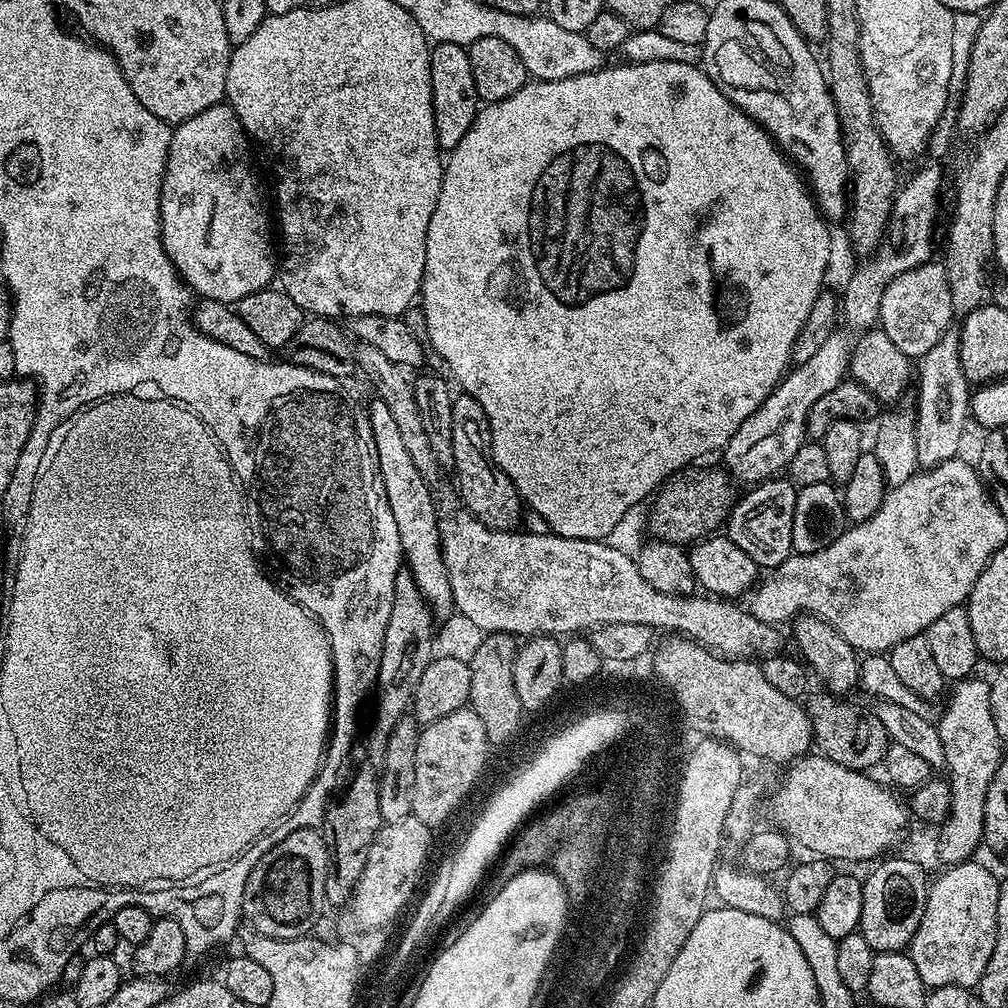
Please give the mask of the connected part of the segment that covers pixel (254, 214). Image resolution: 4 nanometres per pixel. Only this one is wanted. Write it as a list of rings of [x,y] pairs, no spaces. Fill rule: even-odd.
[[[221,102],[210,106],[206,110],[202,110],[202,114],[194,114],[194,118],[172,128],[168,161],[164,167],[164,181],[160,187],[160,237],[170,262],[176,267],[176,273],[183,278],[184,283],[192,289],[197,297],[205,300],[217,300],[229,306],[245,300],[250,294],[269,287],[278,272],[277,257],[268,256],[272,252],[272,236],[268,233],[268,216],[264,213],[264,200],[260,197],[260,184],[256,181],[255,170],[252,169],[252,152],[248,149],[248,144],[250,145],[250,137],[244,131],[242,122],[236,111],[232,109],[232,105]]]

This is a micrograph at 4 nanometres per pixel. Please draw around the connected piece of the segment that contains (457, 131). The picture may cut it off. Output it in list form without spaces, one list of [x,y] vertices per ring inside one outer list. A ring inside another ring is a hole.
[[[436,44],[430,52],[430,82],[436,140],[441,149],[451,150],[466,138],[466,130],[470,130],[478,111],[474,70],[470,70],[467,47],[463,44]]]

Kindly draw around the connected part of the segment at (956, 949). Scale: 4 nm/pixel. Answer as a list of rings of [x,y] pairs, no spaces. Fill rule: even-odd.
[[[976,863],[945,867],[944,873],[929,883],[922,922],[918,922],[918,930],[906,949],[929,989],[942,986],[975,989],[990,962],[998,930],[1000,880],[990,869]]]

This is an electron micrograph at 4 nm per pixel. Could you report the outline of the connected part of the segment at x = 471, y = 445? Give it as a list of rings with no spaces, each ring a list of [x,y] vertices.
[[[460,394],[452,402],[452,458],[458,495],[463,507],[472,513],[481,525],[492,530],[512,530],[520,520],[522,501],[520,491],[510,482],[492,460],[492,427],[486,418],[486,410],[473,396]]]

